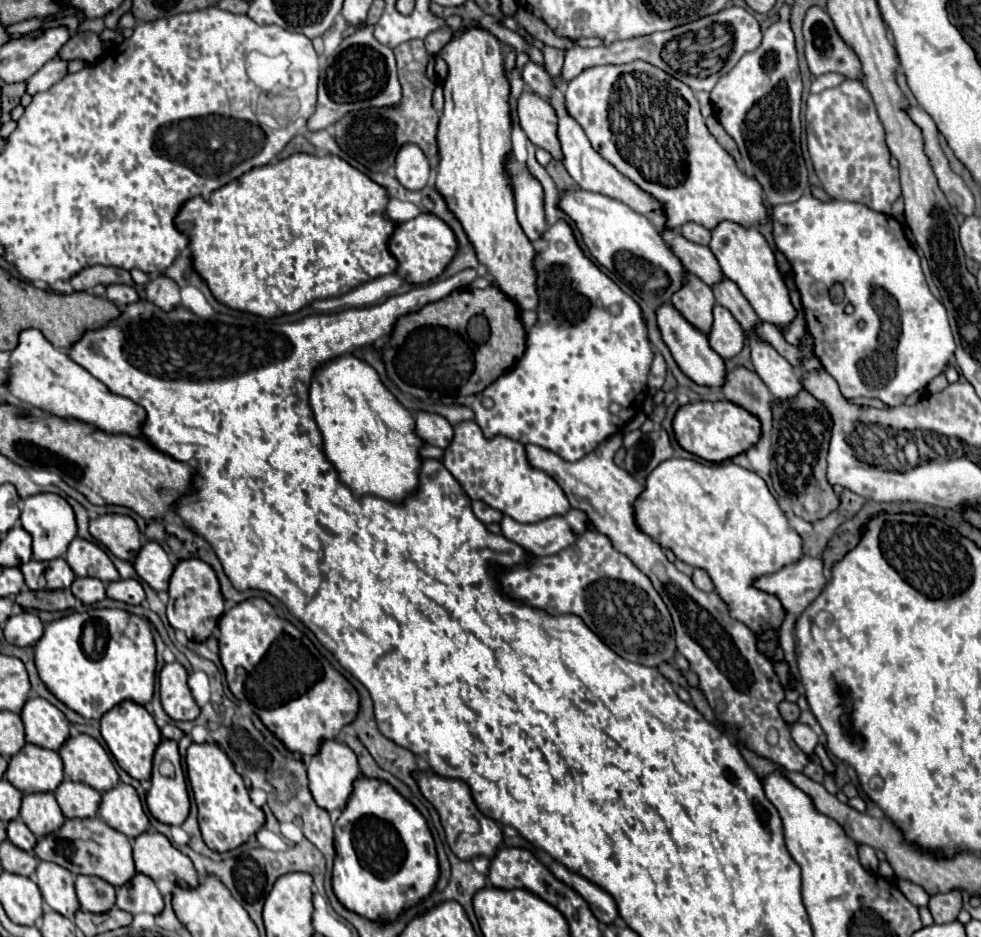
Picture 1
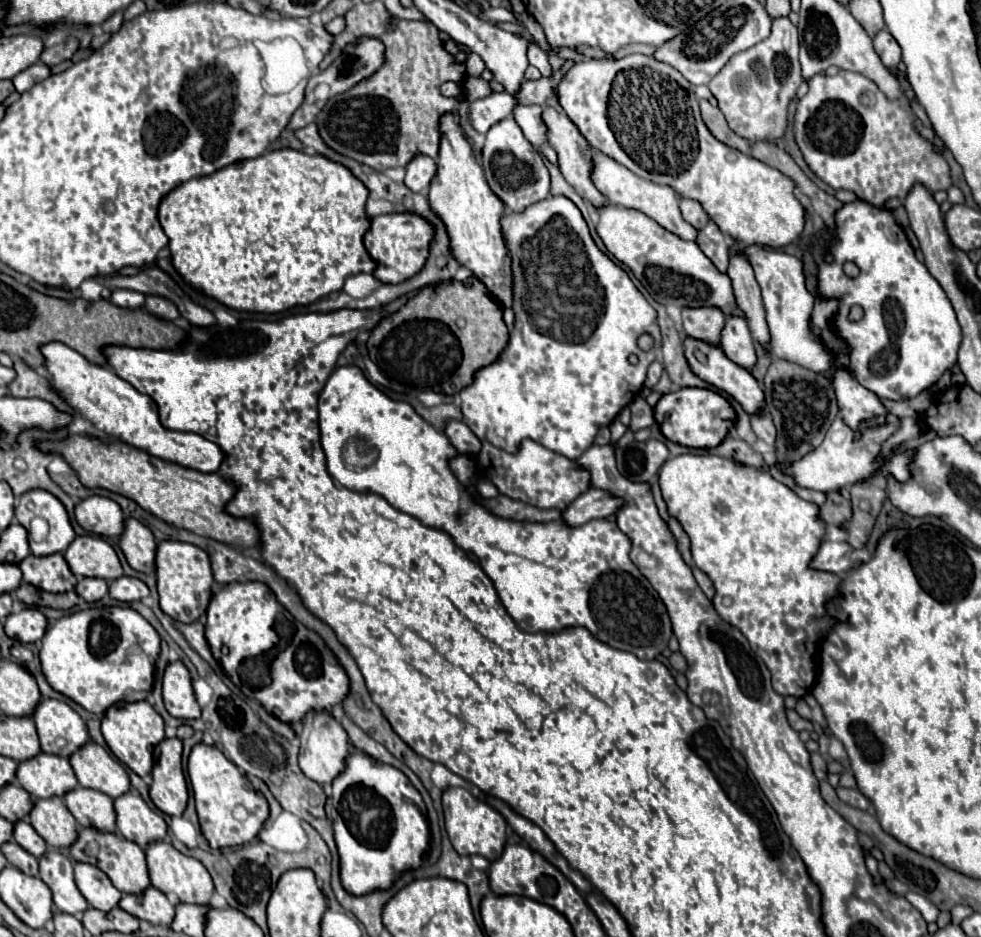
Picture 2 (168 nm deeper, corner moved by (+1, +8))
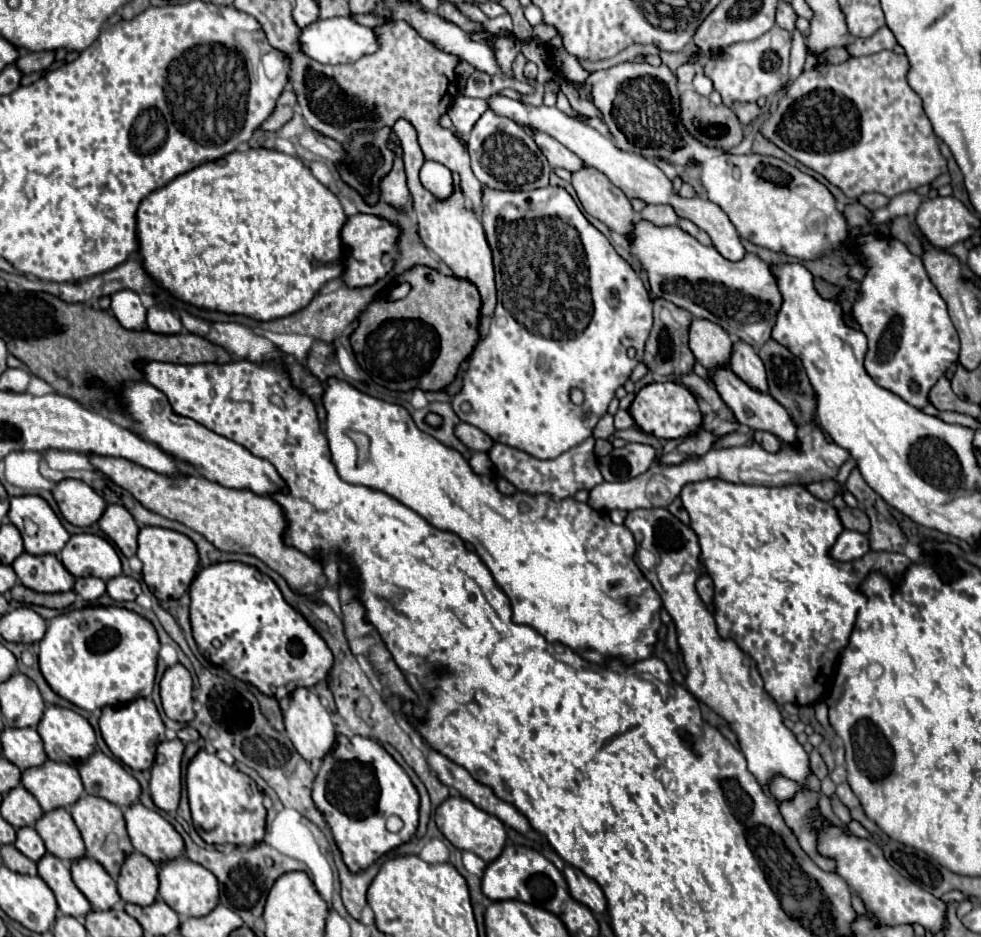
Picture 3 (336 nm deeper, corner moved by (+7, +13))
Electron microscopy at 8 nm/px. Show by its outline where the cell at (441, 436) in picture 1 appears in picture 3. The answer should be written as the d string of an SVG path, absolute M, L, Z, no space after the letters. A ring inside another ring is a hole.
M461 422L457 428L455 428L455 434L457 438L473 452L489 452L491 446L495 444L495 440L491 436L487 436L485 432L481 432L479 428L471 426L471 424L465 424Z

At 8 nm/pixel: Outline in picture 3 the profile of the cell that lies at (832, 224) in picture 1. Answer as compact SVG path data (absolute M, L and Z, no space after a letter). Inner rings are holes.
M861 236L855 244L861 250L863 264L869 268L867 276L861 282L859 298L853 306L853 316L869 340L865 370L885 390L891 390L893 394L901 396L915 408L925 408L929 404L929 390L945 374L945 370L959 358L959 336L949 318L947 304L939 296L933 282L929 280L921 258L915 256L913 262L913 254L905 248L903 242L885 240L877 236Z

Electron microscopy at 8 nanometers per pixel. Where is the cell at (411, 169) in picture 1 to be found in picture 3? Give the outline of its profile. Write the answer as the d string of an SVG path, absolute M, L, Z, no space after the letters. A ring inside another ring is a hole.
M427 160L421 168L421 184L437 198L437 200L445 200L449 198L455 190L453 190L453 178L451 178L451 170L445 168L443 164L431 162Z

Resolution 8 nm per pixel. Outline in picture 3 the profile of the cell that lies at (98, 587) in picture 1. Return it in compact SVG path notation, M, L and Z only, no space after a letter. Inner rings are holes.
M89 576L89 578L77 578L73 590L75 590L83 600L93 602L93 600L97 600L99 596L105 594L105 582L99 580L99 578L93 578L93 576Z

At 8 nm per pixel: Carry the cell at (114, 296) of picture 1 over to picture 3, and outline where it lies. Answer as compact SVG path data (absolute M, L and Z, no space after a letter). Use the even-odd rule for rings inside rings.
M129 290L115 292L111 296L111 312L123 328L147 330L147 324L145 324L147 308L145 308L141 296L137 296L137 292L129 292Z

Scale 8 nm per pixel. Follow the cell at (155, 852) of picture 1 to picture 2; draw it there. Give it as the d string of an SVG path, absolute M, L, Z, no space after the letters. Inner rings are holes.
M153 841L145 847L145 857L147 857L147 869L151 877L151 885L163 891L165 895L177 897L179 901L185 903L197 903L197 905L207 905L213 893L213 881L207 869L203 867L201 861L187 857L179 853L171 843L167 841Z

